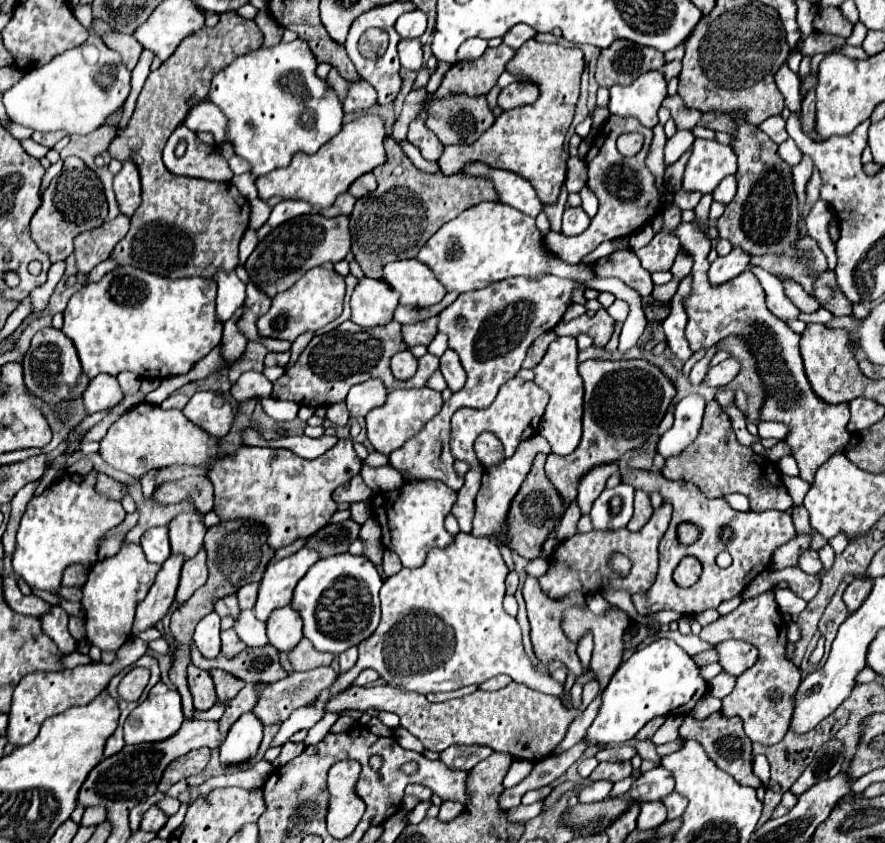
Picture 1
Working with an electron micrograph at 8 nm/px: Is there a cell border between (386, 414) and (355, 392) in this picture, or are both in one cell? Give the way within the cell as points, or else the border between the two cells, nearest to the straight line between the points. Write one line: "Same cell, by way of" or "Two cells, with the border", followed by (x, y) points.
Two cells, with the border (365, 419), (369, 411), (372, 411), (373, 409), (375, 409), (375, 407), (380, 407), (381, 405), (384, 405), (388, 393)

